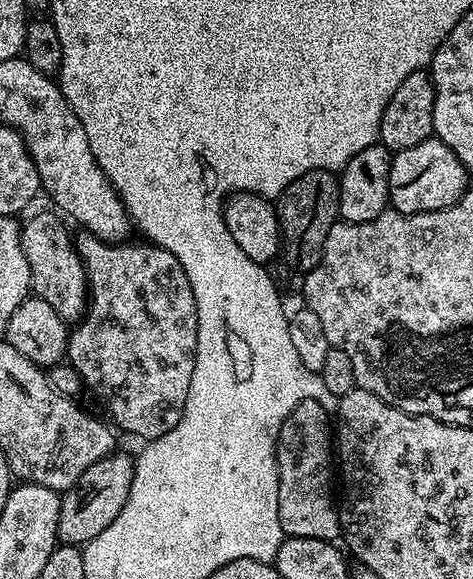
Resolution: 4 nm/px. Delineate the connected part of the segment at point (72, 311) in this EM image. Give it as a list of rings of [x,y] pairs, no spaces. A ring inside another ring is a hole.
[[[53,209],[50,210],[42,210],[21,223],[22,247],[30,269],[30,284],[33,293],[52,304],[63,320],[78,320],[86,313],[88,305],[86,273],[74,247],[72,234],[66,231],[67,223]]]

